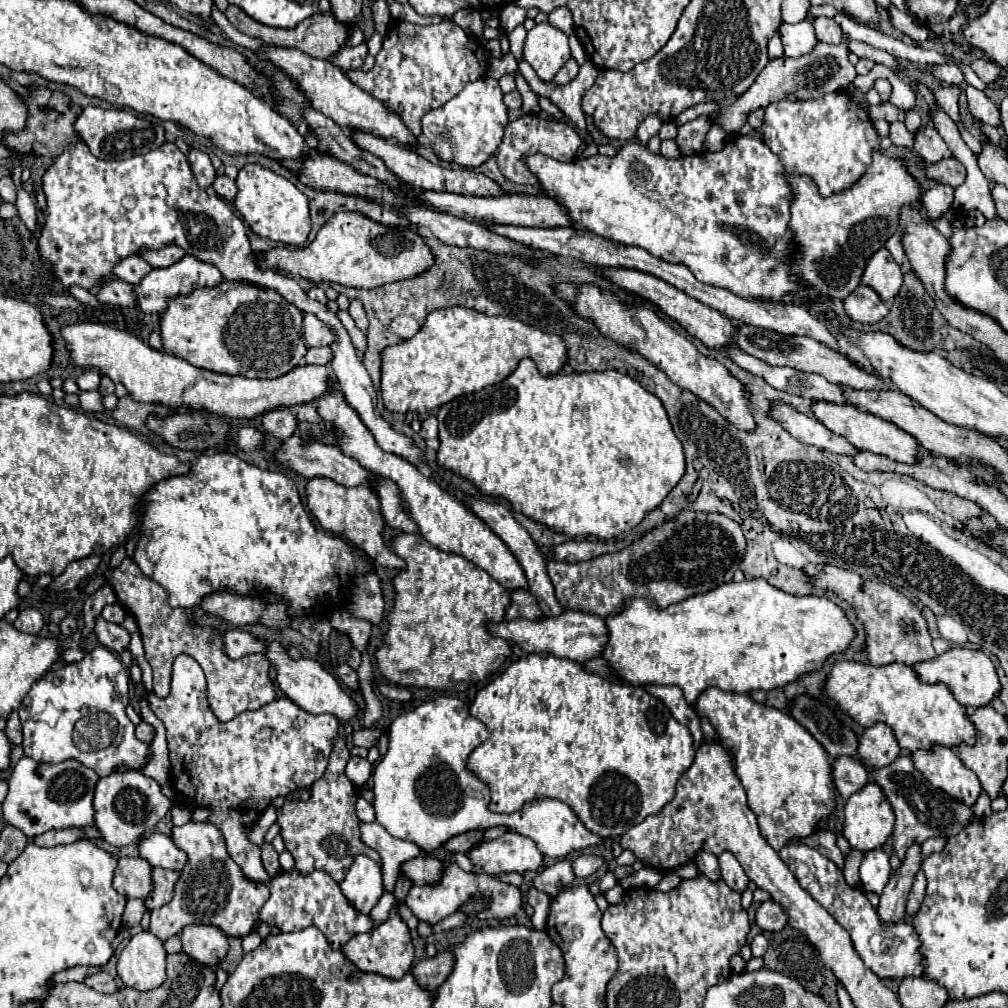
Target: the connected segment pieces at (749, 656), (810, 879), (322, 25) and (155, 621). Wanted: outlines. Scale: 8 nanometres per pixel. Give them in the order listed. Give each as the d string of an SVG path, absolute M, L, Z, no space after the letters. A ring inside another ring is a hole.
M752 578L752 580L744 580L740 584L736 582L728 582L728 584L720 584L718 588L706 592L706 594L696 594L696 596L690 596L678 604L672 604L668 606L666 610L658 610L654 606L652 600L642 600L642 598L634 598L632 602L628 602L626 610L614 618L606 618L606 626L610 630L610 640L604 648L604 658L610 662L612 670L616 672L616 676L620 680L626 680L628 684L632 686L640 686L640 684L674 684L674 686L680 686L682 692L684 692L684 698L688 704L696 704L698 696L702 692L706 692L708 688L716 686L720 690L728 690L728 692L738 692L738 694L748 694L748 692L756 692L756 690L774 690L774 688L784 688L788 686L790 682L796 682L802 674L810 674L810 672L816 672L824 666L826 658L832 656L832 654L840 654L840 652L846 652L848 646L852 644L852 640L856 638L856 628L848 622L846 618L846 612L834 604L830 598L826 596L816 596L816 594L808 594L808 596L792 596L784 590L778 590L774 588L772 584L768 584L764 578Z
M788 844L780 850L780 858L786 862L790 872L798 878L800 886L816 900L820 902L836 920L838 924L850 934L852 944L858 952L858 956L864 960L864 964L878 976L888 980L902 982L908 976L924 976L922 968L922 952L920 952L920 940L914 932L912 924L884 924L878 920L878 912L868 902L866 894L860 888L848 888L844 882L844 874L838 870L838 866L822 856L816 848L810 848L806 844Z
M228 6L226 10L226 18L230 20L232 26L236 26L240 32L252 36L252 38L260 38L264 44L272 44L272 46L286 46L286 48L296 48L296 50L302 50L306 52L308 56L314 56L314 58L330 58L332 54L336 54L344 44L346 40L350 38L350 32L354 30L350 24L342 24L340 20L336 20L336 16L332 14L332 10L328 12L318 12L310 18L306 18L302 24L298 24L296 28L292 30L284 30L284 28L270 28L266 24L260 24L256 20L252 20L246 12L242 12L238 6Z
M124 558L120 568L108 570L106 578L114 588L118 602L136 618L146 660L154 672L154 694L158 698L166 698L170 694L170 668L178 654L188 654L202 666L208 682L208 704L220 722L228 722L246 710L258 710L276 698L274 684L268 678L270 664L264 654L230 660L222 652L222 636L212 628L196 628L190 622L188 610L170 608L166 602L166 590L150 578L144 578L140 568L130 558Z

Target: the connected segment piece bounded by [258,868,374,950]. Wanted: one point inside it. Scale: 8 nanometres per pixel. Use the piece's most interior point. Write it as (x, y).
(297, 900)

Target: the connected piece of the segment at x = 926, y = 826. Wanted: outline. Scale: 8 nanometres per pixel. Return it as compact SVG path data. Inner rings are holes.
M908 756L896 758L890 766L886 768L874 768L870 770L872 782L876 782L890 806L894 808L896 814L896 824L894 824L894 852L900 860L904 860L906 848L912 842L924 842L932 836L956 836L970 820L972 820L972 810L970 806L952 800L948 794L942 790L936 790L912 764Z

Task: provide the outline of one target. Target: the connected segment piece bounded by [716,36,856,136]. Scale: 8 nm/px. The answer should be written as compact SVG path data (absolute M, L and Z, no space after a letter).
M844 36L840 44L824 44L822 42L810 54L804 54L800 58L782 56L776 60L770 60L766 64L766 68L762 70L762 74L756 78L756 82L748 88L748 92L738 96L738 100L734 104L720 108L720 112L716 114L716 120L730 136L736 136L746 122L746 114L756 108L766 108L768 104L780 102L784 98L810 100L810 98L820 98L824 94L830 94L830 92L844 90L856 78L856 68L848 60L846 40L848 38Z

